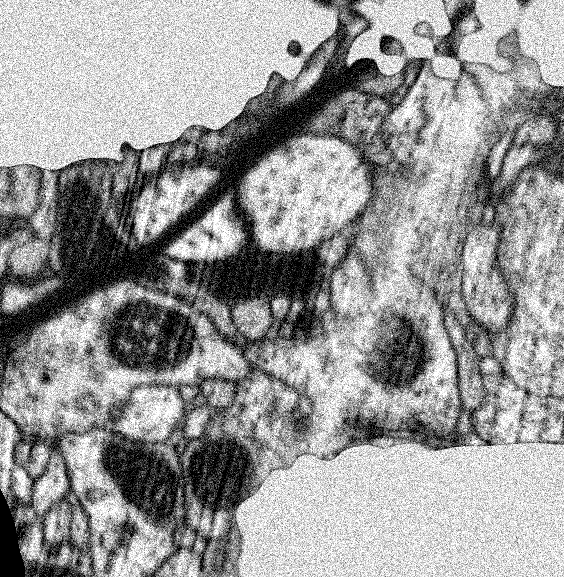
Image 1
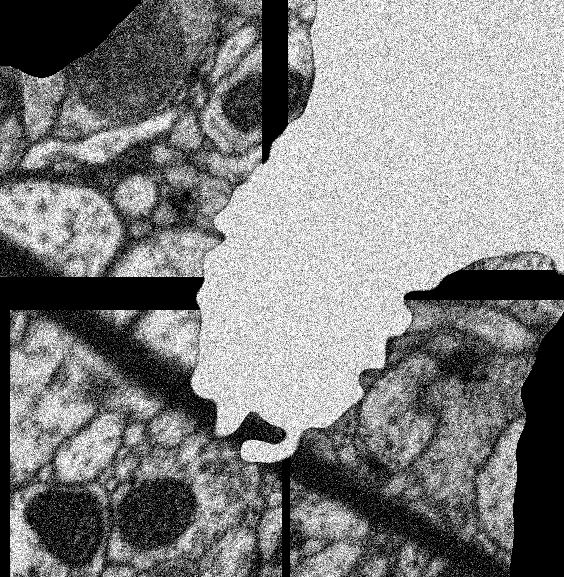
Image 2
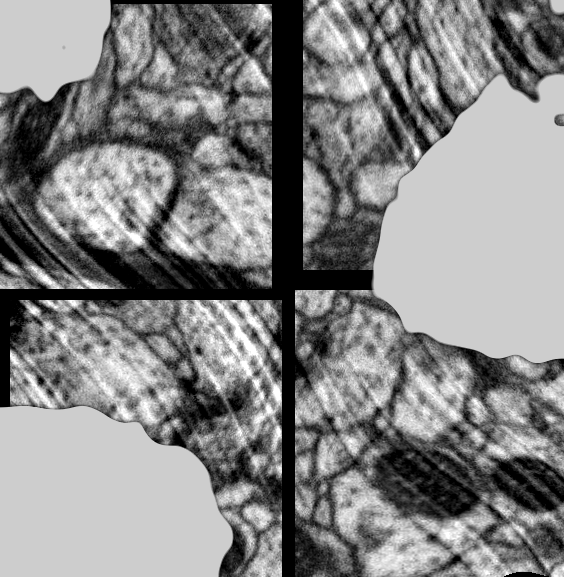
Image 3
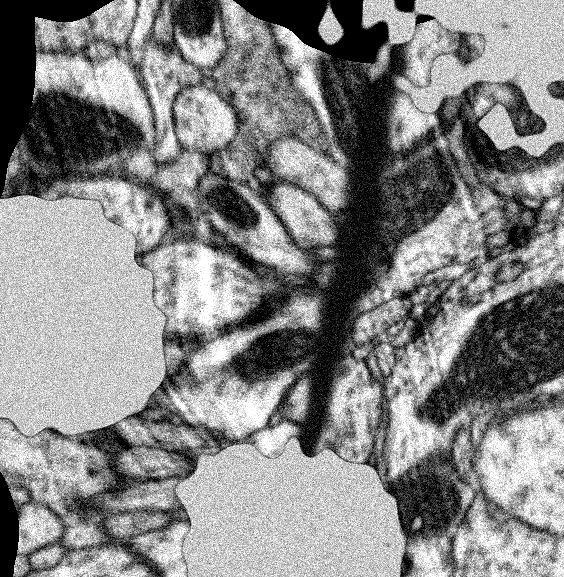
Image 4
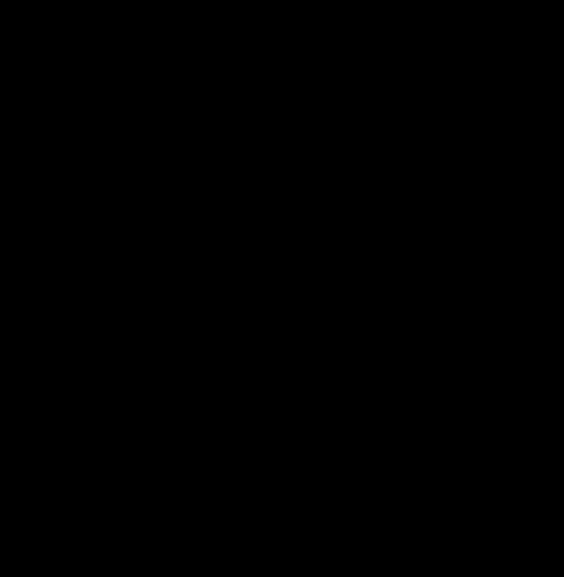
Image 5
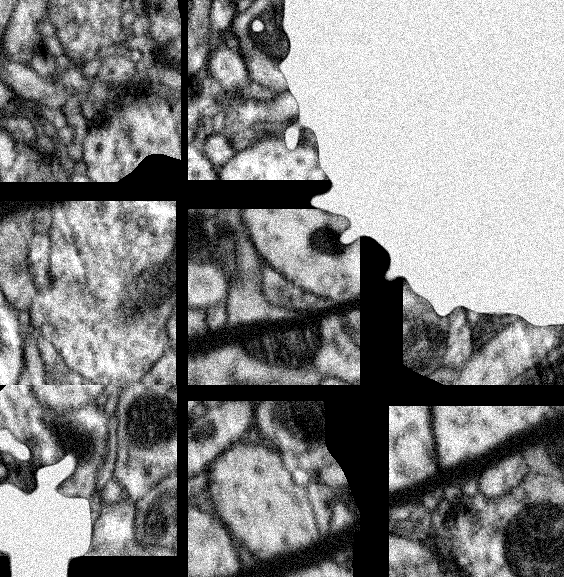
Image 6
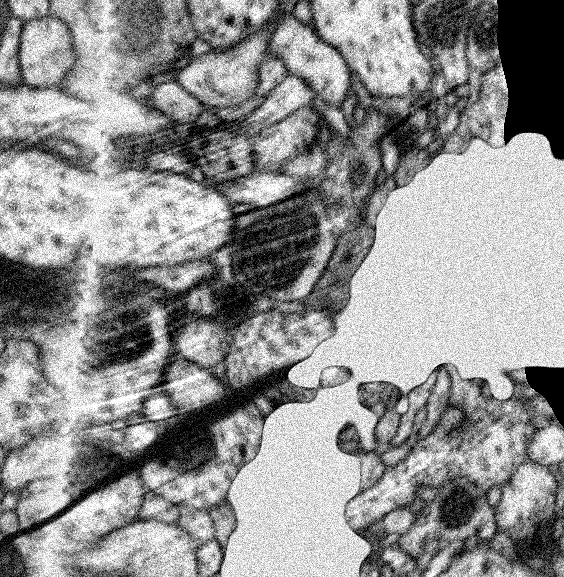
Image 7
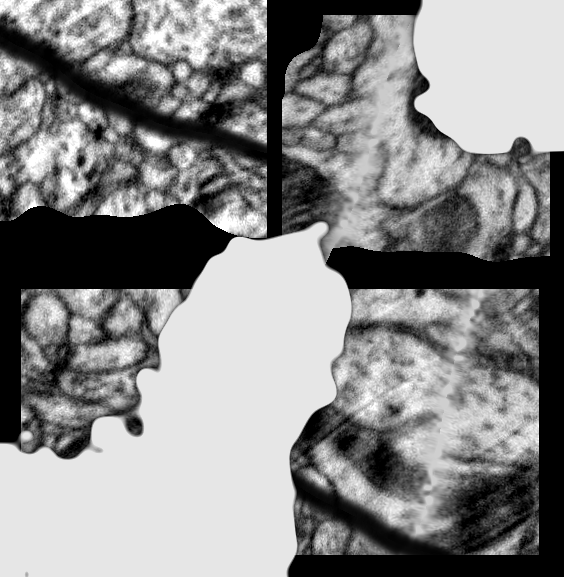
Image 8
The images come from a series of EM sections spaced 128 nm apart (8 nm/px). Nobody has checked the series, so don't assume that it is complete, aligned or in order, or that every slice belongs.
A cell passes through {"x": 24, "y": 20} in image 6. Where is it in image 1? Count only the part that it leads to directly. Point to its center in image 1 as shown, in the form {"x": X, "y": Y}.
{"x": 472, "y": 389}

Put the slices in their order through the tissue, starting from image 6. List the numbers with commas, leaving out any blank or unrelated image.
6, 1, 2, 3, 7, 8, 4

